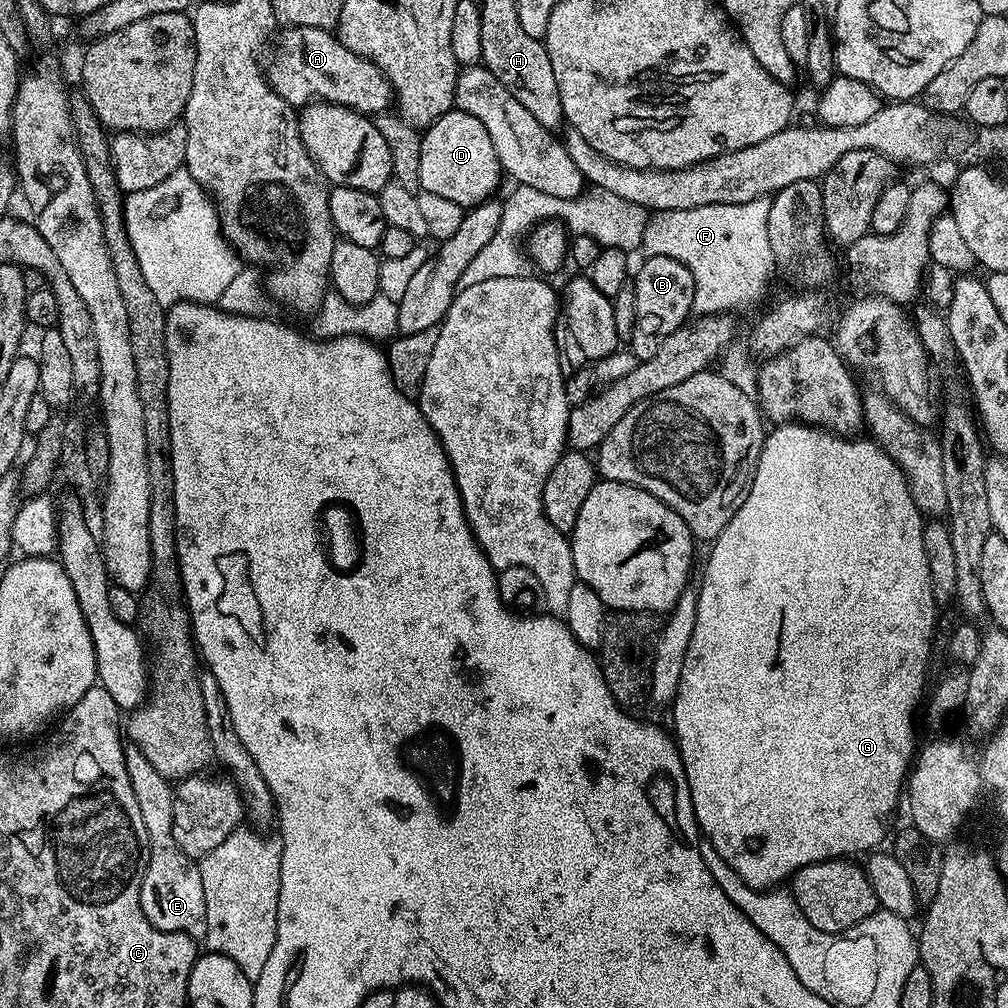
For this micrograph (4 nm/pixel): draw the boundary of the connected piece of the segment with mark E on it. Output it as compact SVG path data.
M137 791L138 810L142 813L142 826L146 826L146 863L144 877L140 887L140 901L146 918L155 928L167 932L181 932L191 936L193 940L203 941L206 934L206 894L202 894L202 874L199 863L193 857L186 855L174 842L174 806L172 805L172 792L143 792Z

